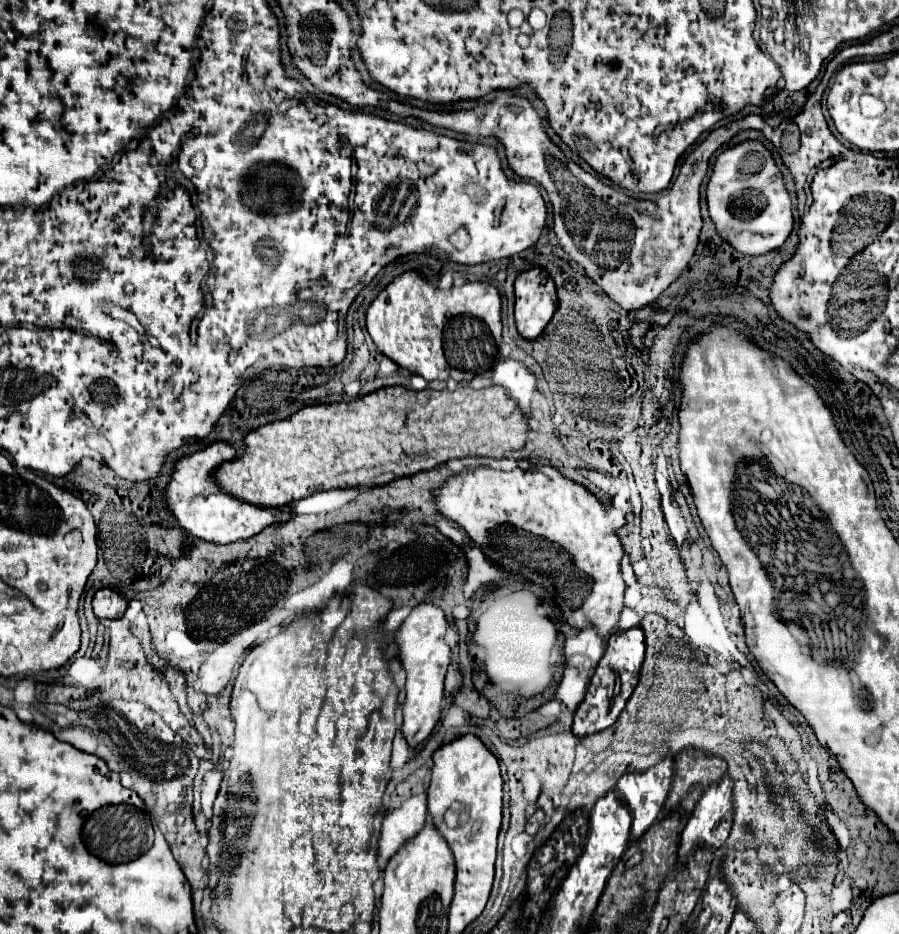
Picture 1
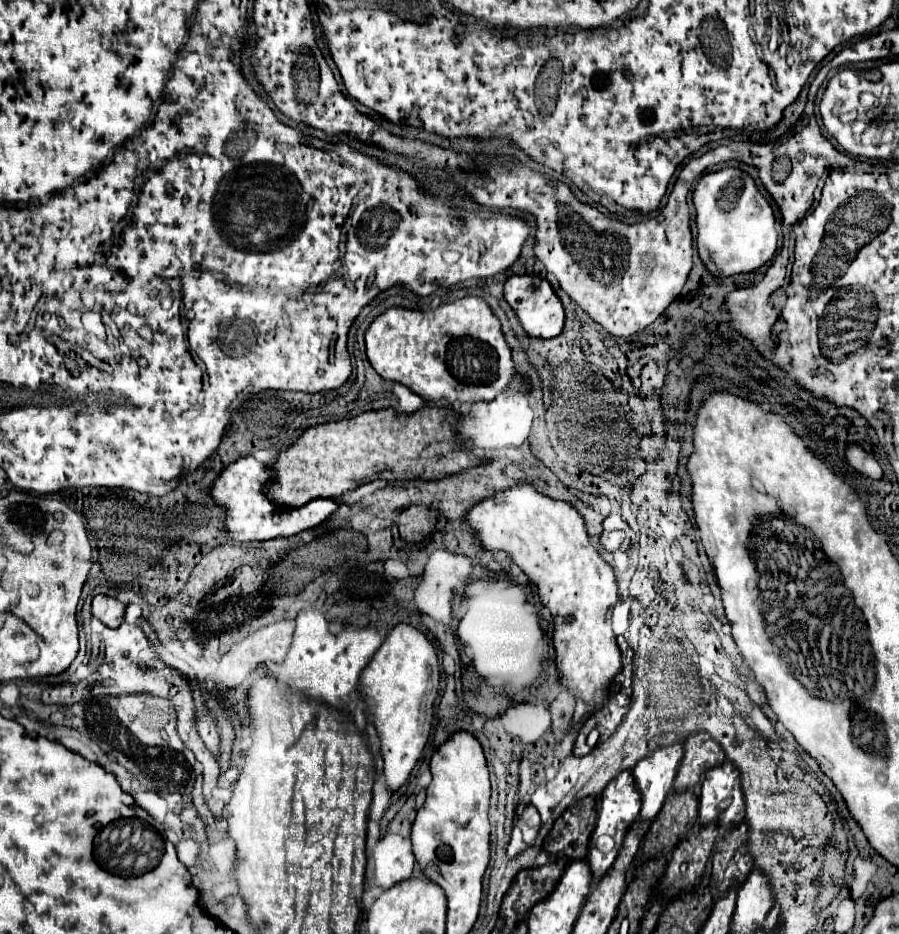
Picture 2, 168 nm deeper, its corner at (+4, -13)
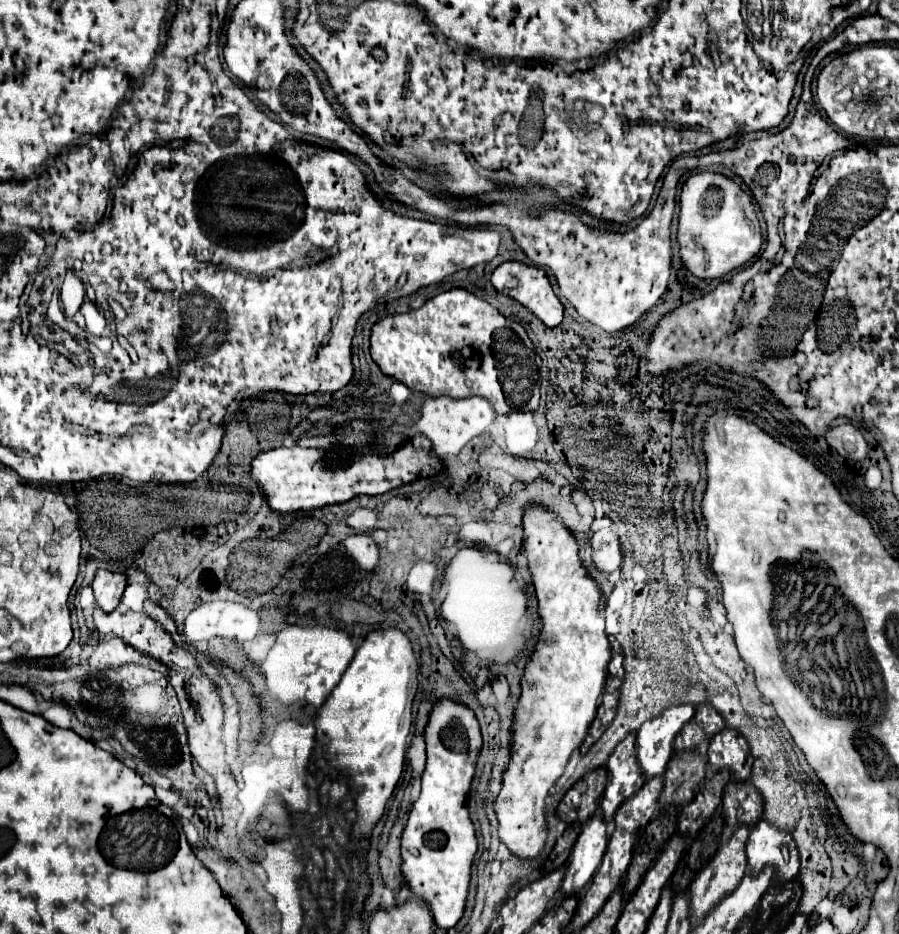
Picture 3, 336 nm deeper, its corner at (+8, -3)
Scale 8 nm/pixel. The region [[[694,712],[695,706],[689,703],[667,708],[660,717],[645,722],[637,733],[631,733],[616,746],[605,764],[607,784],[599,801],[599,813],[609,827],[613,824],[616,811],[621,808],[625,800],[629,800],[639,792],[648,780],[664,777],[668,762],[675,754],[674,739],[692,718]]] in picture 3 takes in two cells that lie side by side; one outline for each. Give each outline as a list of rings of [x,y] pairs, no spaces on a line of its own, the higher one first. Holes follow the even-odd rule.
[[[686,703],[667,708],[660,717],[645,722],[636,736],[637,765],[645,781],[664,777],[675,754],[674,739],[692,718],[695,706]]]
[[[631,733],[622,740],[605,764],[607,784],[599,801],[599,813],[609,827],[625,800],[639,792],[646,782],[637,765],[636,736],[637,733]]]

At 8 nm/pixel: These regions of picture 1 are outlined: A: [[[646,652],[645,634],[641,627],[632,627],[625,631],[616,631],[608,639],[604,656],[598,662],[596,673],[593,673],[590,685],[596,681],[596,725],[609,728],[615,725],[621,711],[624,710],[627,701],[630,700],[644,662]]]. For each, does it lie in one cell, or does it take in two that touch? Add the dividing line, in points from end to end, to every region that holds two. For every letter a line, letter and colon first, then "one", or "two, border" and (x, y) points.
A: one

